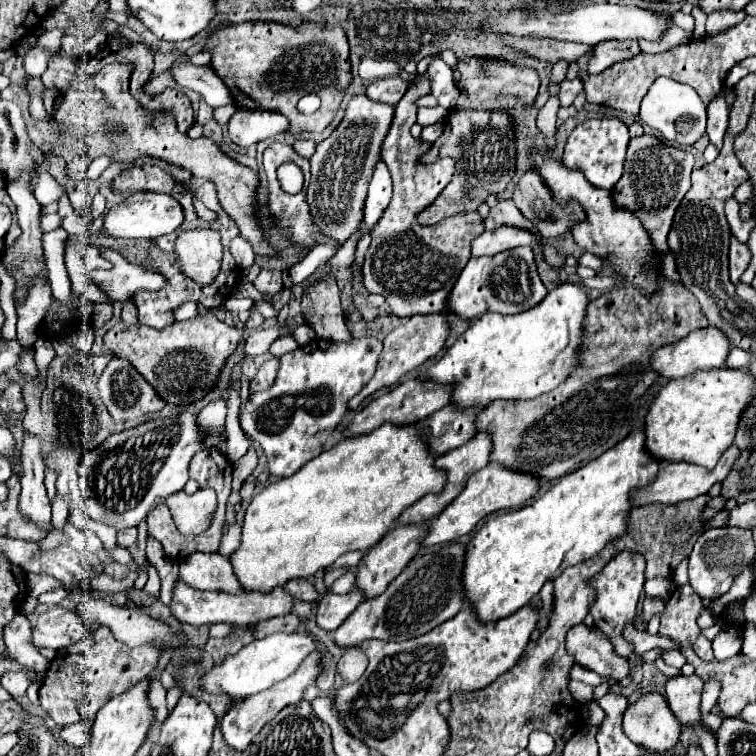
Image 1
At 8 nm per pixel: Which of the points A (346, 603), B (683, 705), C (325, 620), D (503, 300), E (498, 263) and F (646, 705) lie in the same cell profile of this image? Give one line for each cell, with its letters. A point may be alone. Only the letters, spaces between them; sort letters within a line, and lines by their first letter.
A C
B
D E
F

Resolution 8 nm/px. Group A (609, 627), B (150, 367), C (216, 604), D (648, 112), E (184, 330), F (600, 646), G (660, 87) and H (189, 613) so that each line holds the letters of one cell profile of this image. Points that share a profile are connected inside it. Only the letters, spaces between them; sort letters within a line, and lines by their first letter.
A
B E
C H
D G
F

